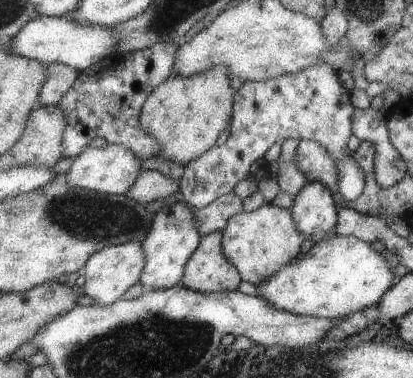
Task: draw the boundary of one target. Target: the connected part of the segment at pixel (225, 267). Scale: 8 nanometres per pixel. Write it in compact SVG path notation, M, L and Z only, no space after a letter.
M221 230L201 235L200 245L185 263L180 285L202 293L234 291L240 272L222 252Z

